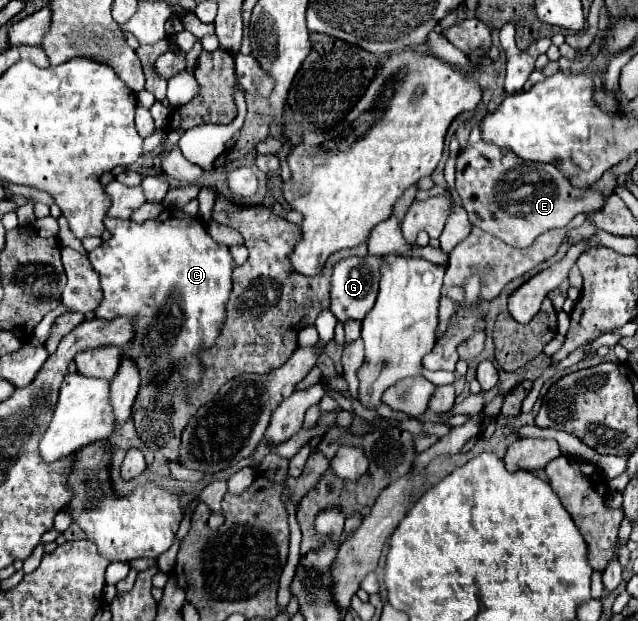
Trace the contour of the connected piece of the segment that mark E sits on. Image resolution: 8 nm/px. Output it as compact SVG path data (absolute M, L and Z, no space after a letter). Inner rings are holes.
M478 144L468 146L460 156L456 164L456 192L460 194L464 208L470 216L472 226L482 228L484 232L504 240L510 246L526 248L534 242L536 236L542 232L564 228L576 214L588 214L598 212L604 208L604 196L594 188L576 188L570 184L570 180L552 164L540 164L540 162L528 162L514 154L502 154L500 148L494 148L494 144Z

